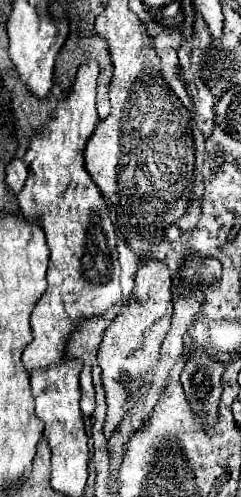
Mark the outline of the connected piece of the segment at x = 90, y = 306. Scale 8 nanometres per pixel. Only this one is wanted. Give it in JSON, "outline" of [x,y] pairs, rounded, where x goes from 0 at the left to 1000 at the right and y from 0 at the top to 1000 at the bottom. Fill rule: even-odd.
{"outline":[[[373,121],[332,133],[290,193],[232,213],[224,245],[133,282],[100,310],[100,330],[124,350],[75,390],[83,423],[108,439],[149,443],[174,455],[207,503],[274,503],[274,519],[207,519],[199,579],[133,628],[141,684],[91,712],[116,753],[183,744],[207,732],[249,732],[274,688],[340,644],[432,636],[448,620],[506,612],[473,455],[440,402],[407,390],[398,370],[349,338],[349,298],[407,249],[398,157],[398,125]]]}

